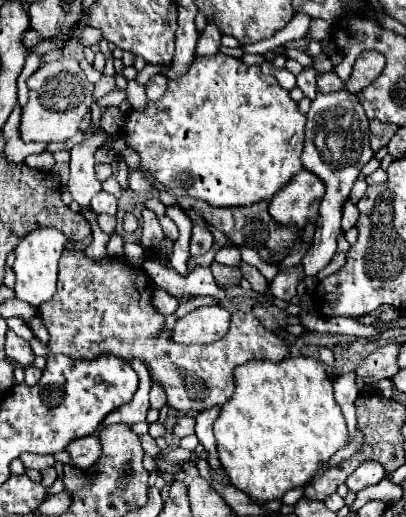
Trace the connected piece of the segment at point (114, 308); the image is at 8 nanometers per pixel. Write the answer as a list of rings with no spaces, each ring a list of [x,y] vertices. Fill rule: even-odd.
[[[64,249],[60,257],[60,273],[58,273],[58,291],[56,295],[38,307],[38,313],[50,333],[50,341],[42,343],[34,337],[29,343],[35,356],[66,355],[70,359],[94,359],[100,355],[116,355],[124,361],[138,359],[146,363],[152,383],[160,383],[166,389],[168,405],[176,411],[204,411],[214,405],[226,403],[234,393],[234,369],[244,365],[250,359],[268,359],[282,361],[288,355],[288,347],[278,339],[272,331],[264,329],[254,315],[234,313],[230,319],[228,333],[210,343],[210,345],[180,345],[172,341],[172,331],[166,331],[166,317],[152,305],[154,281],[146,275],[144,269],[132,267],[122,259],[102,259],[94,261],[84,251]]]

